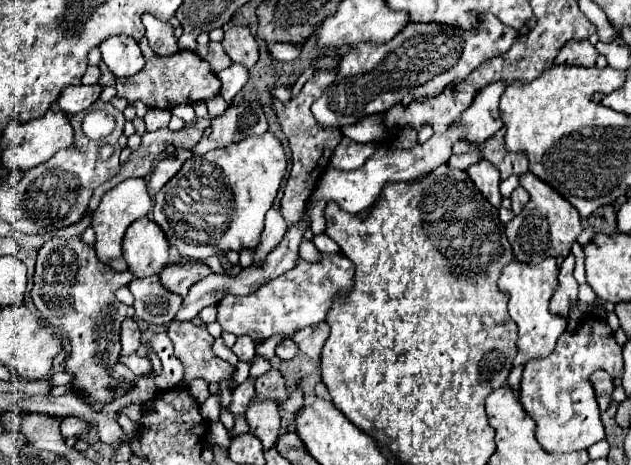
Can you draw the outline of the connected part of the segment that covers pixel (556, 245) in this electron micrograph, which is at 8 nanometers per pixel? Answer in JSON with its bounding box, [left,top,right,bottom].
[506,171,582,265]

